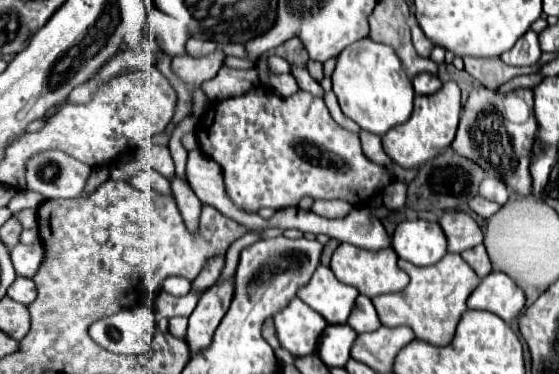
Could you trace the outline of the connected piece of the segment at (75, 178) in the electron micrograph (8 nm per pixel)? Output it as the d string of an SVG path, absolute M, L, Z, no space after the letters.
M46 151L30 159L26 165L28 189L40 193L44 199L70 199L86 189L92 167L62 153Z

